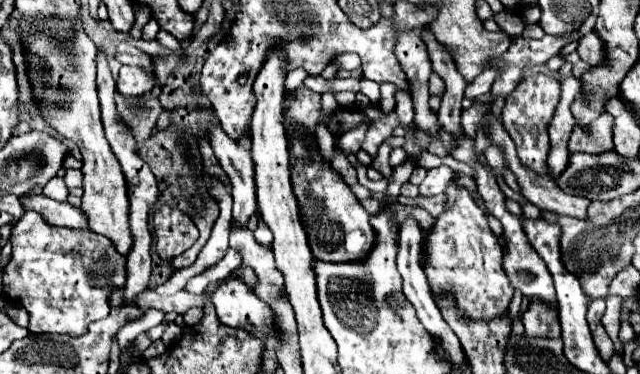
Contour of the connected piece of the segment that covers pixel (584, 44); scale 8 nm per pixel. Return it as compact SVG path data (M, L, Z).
M589 33L589 35L581 37L577 51L579 51L581 59L591 63L591 65L605 63L605 43L601 43L599 35L595 35L595 33Z

